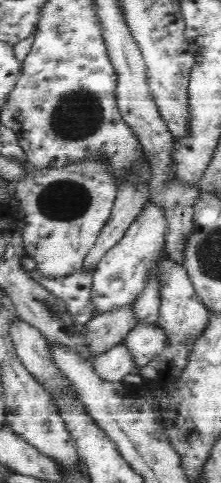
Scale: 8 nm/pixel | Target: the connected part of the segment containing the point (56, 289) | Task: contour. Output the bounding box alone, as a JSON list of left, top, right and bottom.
[22,257,93,326]

